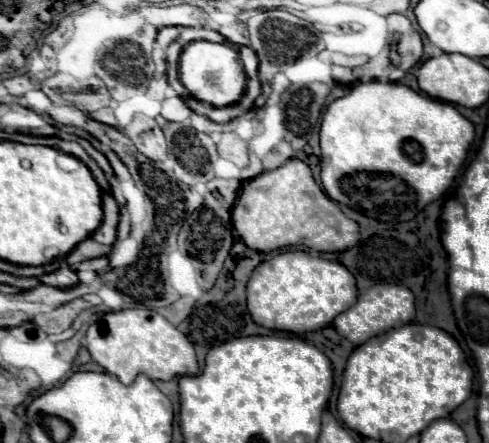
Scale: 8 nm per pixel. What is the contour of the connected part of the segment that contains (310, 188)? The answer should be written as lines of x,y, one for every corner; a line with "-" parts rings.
290,159
282,167
246,181
232,209
232,223
250,249
266,253
296,243
334,253
352,249
360,239
358,223
348,219
340,205
316,185
310,167
300,159

